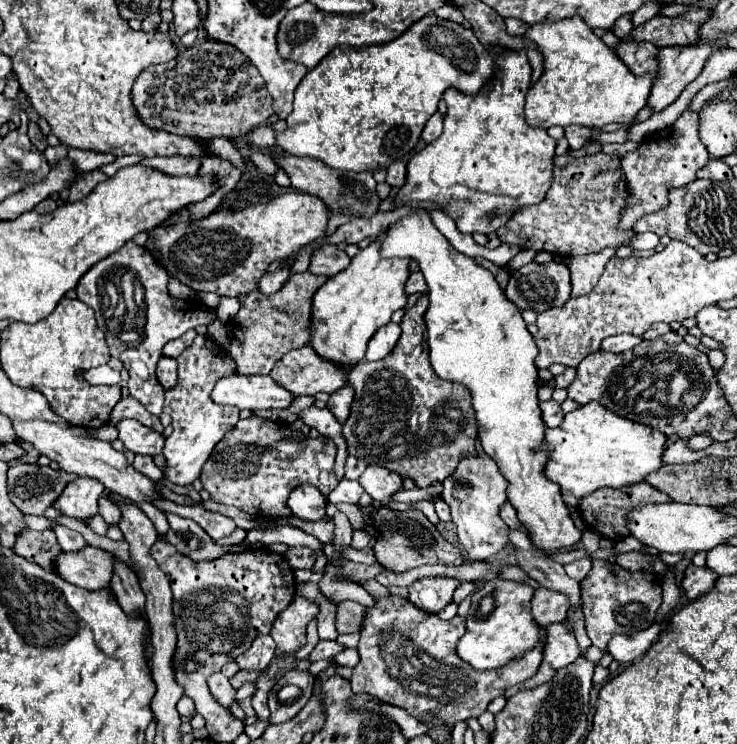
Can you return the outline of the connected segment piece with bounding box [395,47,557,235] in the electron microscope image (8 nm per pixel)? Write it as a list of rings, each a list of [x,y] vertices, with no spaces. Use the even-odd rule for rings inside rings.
[[[491,47],[491,51],[497,53],[497,73],[473,97],[457,89],[443,93],[447,101],[443,133],[409,159],[407,183],[395,197],[395,205],[407,201],[441,203],[461,233],[495,233],[519,207],[541,203],[553,177],[551,161],[557,143],[545,129],[527,125],[523,115],[531,81],[527,53],[503,47]]]

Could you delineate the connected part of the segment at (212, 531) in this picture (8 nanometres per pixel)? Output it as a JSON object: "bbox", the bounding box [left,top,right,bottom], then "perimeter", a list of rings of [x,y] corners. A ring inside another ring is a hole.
{"bbox":[175,505,237,539],"perimeter":[[[177,505],[175,513],[179,517],[187,517],[187,519],[195,521],[199,527],[205,529],[205,533],[211,539],[227,537],[227,535],[231,535],[237,529],[237,525],[229,517],[213,513],[213,511],[207,511],[203,507],[199,507],[199,505],[193,505],[193,507],[189,507],[189,505]]]}

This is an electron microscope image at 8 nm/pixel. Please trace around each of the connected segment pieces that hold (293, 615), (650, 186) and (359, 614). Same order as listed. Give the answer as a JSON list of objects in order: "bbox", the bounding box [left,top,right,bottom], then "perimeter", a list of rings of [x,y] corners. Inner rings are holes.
[{"bbox":[251,595,319,721],"perimeter":[[[297,595],[297,597],[293,599],[293,603],[275,619],[273,629],[271,629],[271,637],[273,637],[275,643],[277,643],[275,657],[273,657],[273,661],[267,665],[267,669],[257,677],[257,681],[255,681],[255,693],[253,693],[253,699],[251,699],[251,705],[253,705],[253,709],[255,709],[255,713],[257,713],[259,719],[265,719],[265,721],[269,719],[267,693],[273,689],[273,685],[275,685],[287,671],[291,671],[291,669],[297,667],[295,653],[305,645],[305,629],[307,629],[309,621],[317,617],[317,613],[319,613],[319,607],[317,607],[315,603],[311,603],[311,601],[307,601],[305,597],[299,597],[299,595]]]},{"bbox":[617,107,709,231],"perimeter":[[[689,107],[679,115],[679,119],[659,131],[657,135],[645,139],[637,151],[629,151],[621,157],[621,171],[625,175],[627,199],[621,209],[621,219],[617,223],[619,231],[629,231],[637,219],[643,215],[651,215],[665,209],[669,205],[669,189],[685,187],[695,181],[695,173],[705,167],[709,161],[709,153],[699,139],[699,111],[691,111]]]},{"bbox":[335,601,365,633],"perimeter":[[[341,601],[335,613],[335,625],[339,633],[357,633],[361,629],[365,607],[355,601]]]}]

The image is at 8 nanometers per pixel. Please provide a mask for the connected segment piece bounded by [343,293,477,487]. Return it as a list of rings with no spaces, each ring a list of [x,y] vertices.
[[[423,293],[417,303],[405,311],[401,337],[395,349],[381,361],[357,363],[347,381],[355,389],[351,413],[343,423],[347,451],[361,457],[367,465],[393,469],[401,477],[413,479],[415,487],[429,487],[447,479],[461,455],[475,455],[477,419],[467,387],[455,381],[439,379],[429,363],[423,315],[429,299]]]

